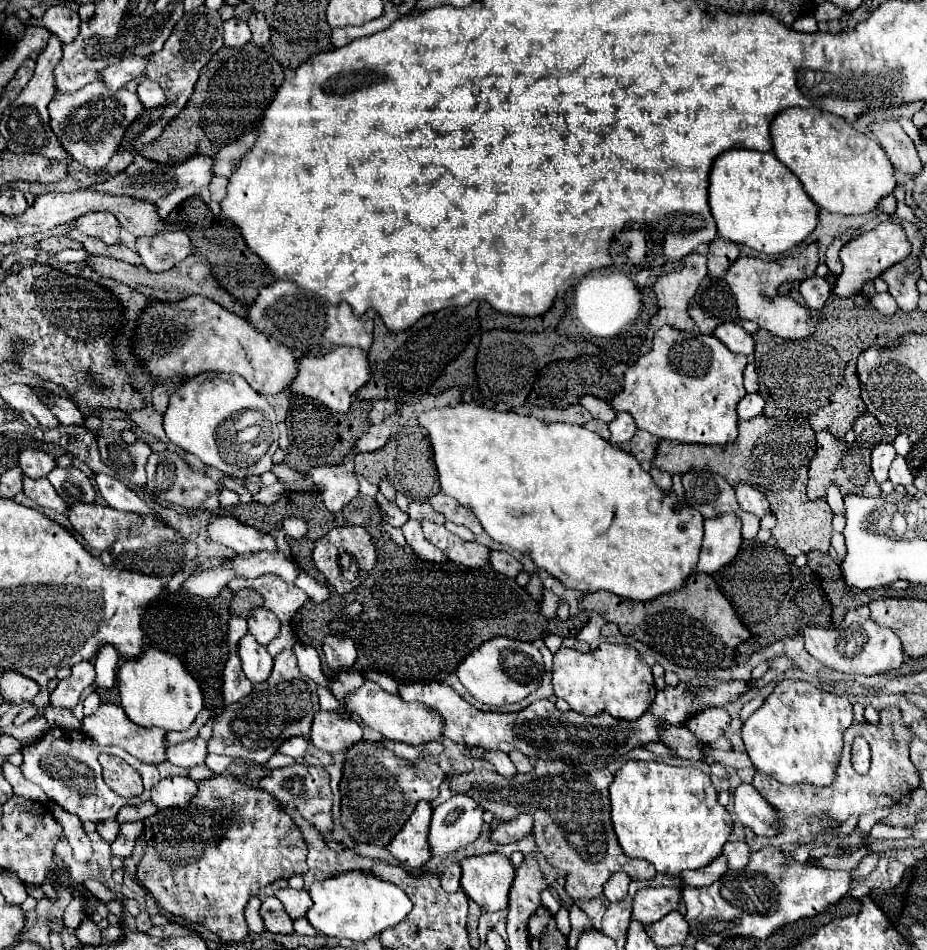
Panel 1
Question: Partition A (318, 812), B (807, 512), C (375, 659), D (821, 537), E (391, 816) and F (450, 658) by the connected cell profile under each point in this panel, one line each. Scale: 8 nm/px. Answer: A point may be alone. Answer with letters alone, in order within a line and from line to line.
A
B D
C F
E

